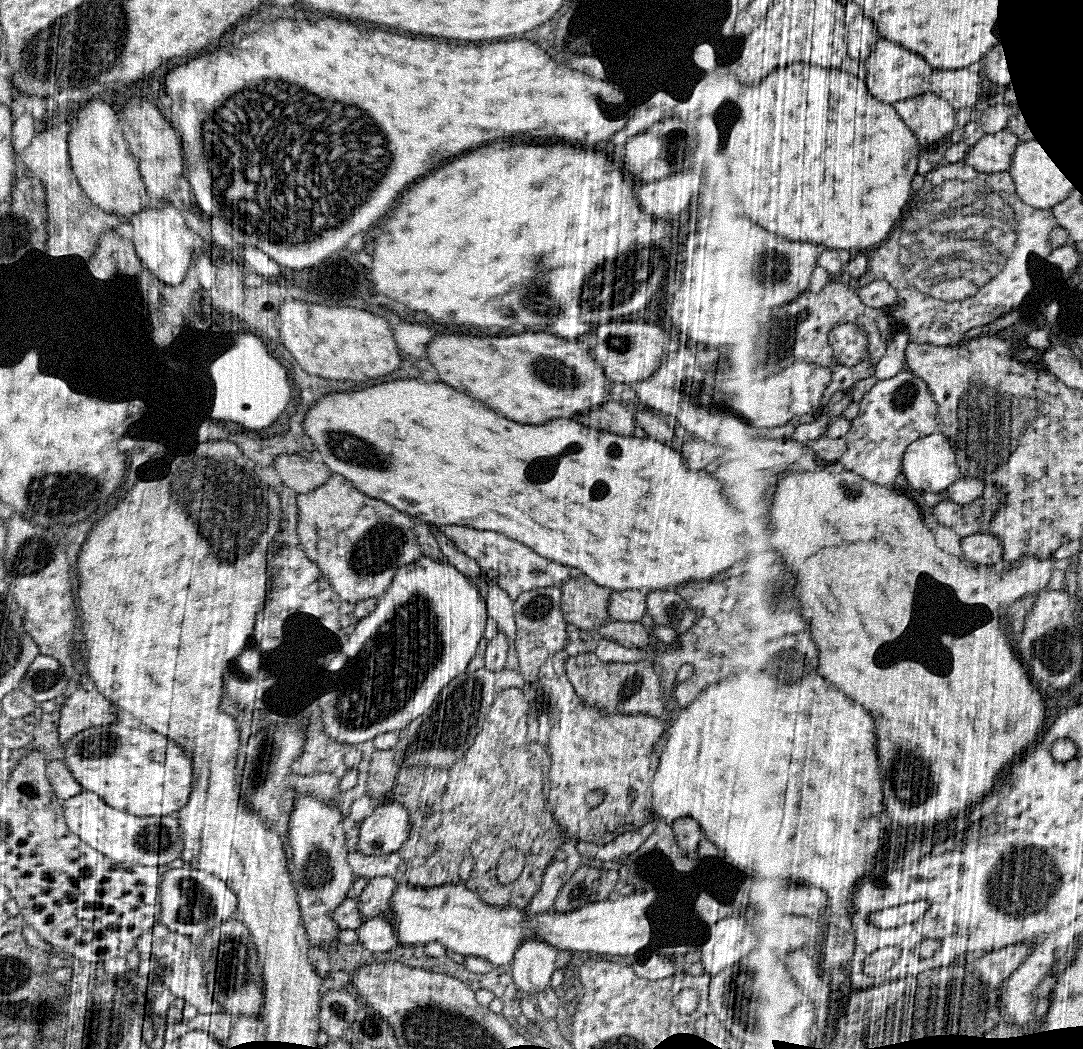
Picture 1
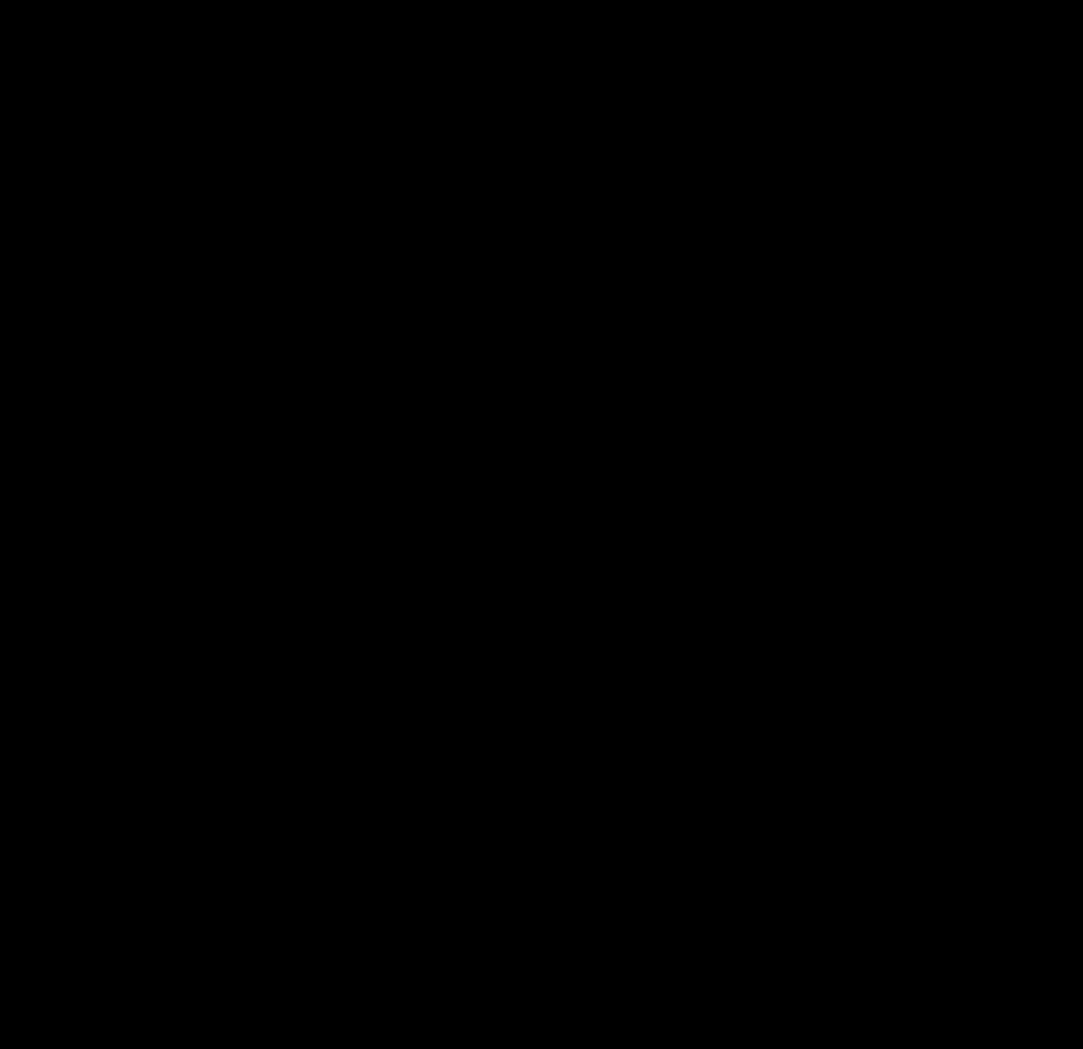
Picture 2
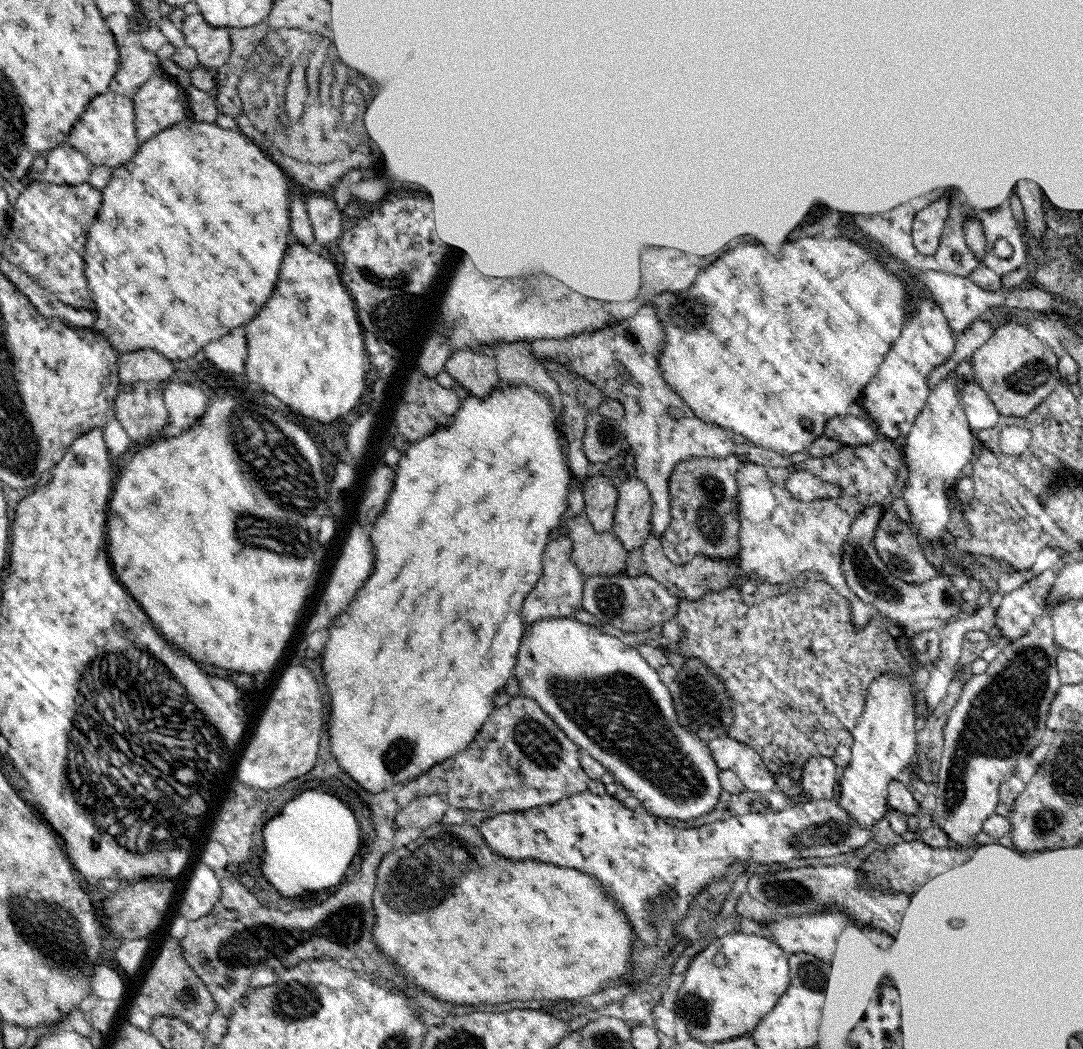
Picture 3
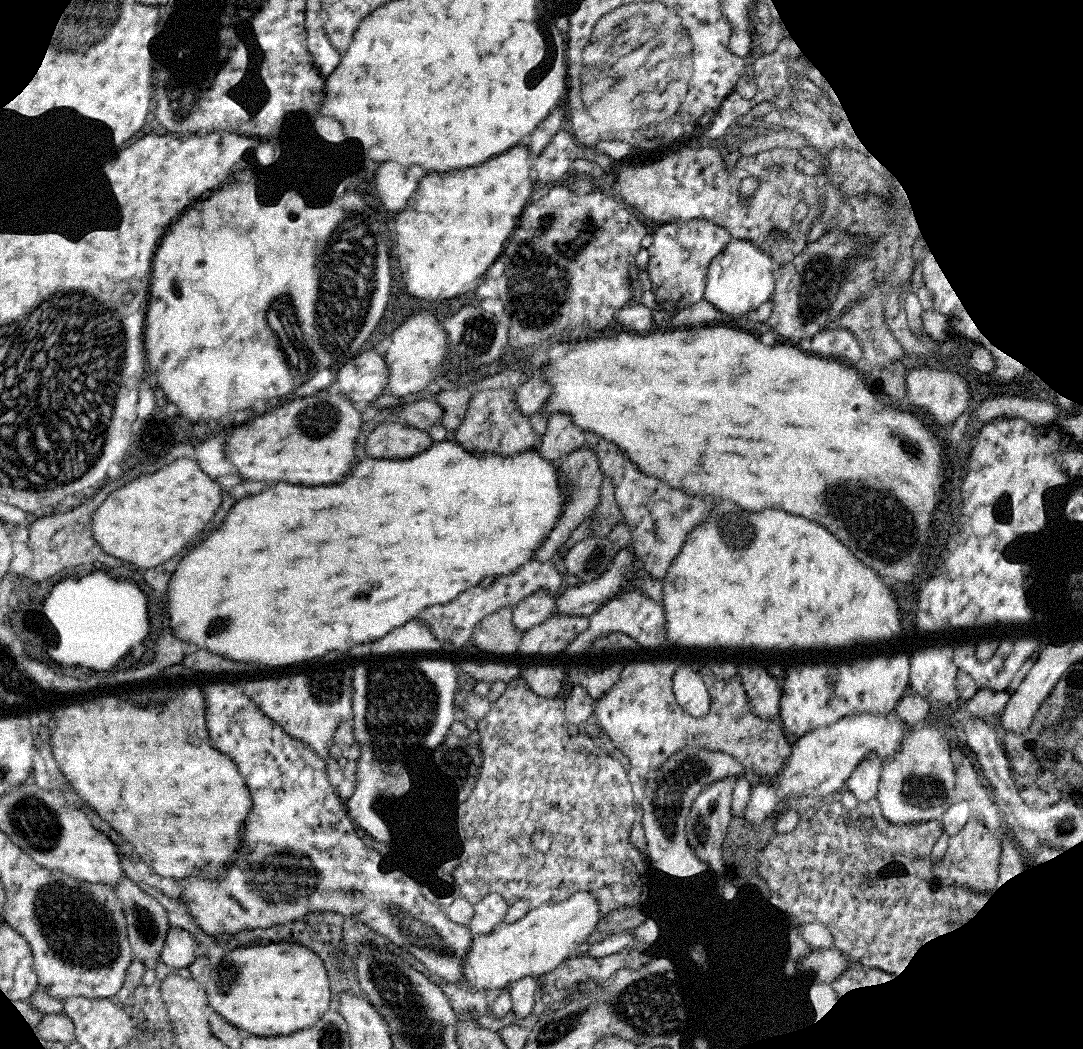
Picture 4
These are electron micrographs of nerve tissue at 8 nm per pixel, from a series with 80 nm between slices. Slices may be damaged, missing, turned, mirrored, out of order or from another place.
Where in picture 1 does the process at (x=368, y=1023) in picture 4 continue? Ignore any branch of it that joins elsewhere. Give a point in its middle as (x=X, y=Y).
(x=170, y=562)

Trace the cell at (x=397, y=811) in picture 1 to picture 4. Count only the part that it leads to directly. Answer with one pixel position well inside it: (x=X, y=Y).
(x=490, y=911)

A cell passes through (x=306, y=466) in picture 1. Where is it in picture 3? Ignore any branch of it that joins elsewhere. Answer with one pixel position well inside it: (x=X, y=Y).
(x=423, y=811)

